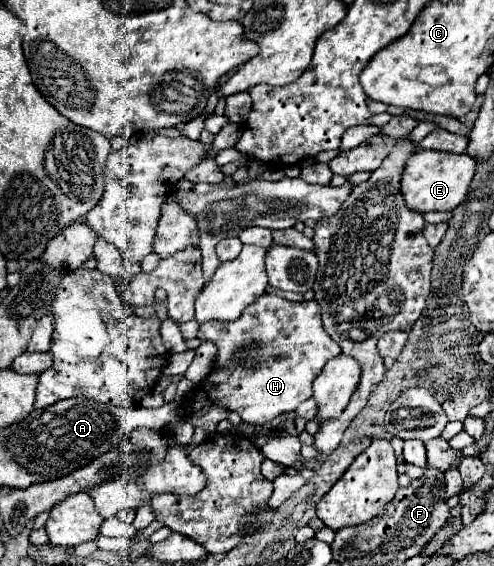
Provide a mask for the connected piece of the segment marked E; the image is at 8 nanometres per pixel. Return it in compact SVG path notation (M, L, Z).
M417 151L401 173L401 193L411 211L453 211L465 197L475 175L475 159L469 155L449 155L441 151Z

